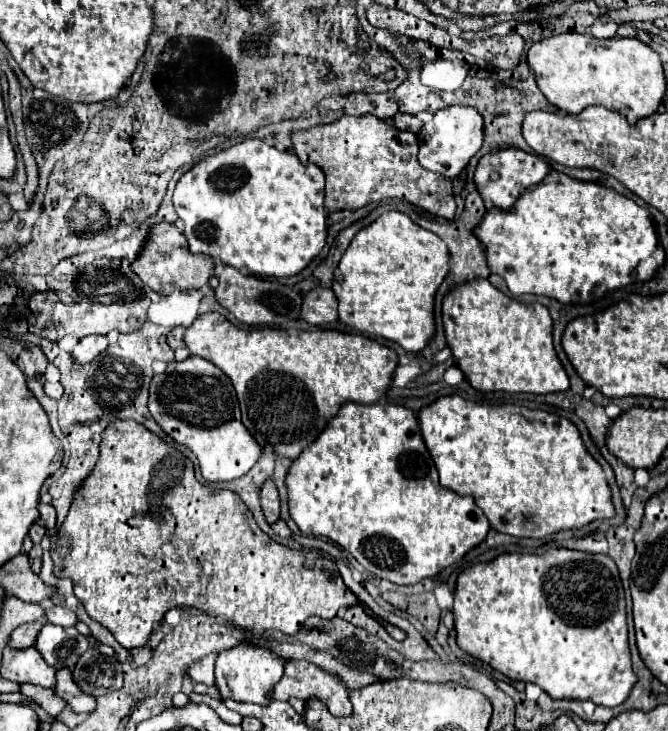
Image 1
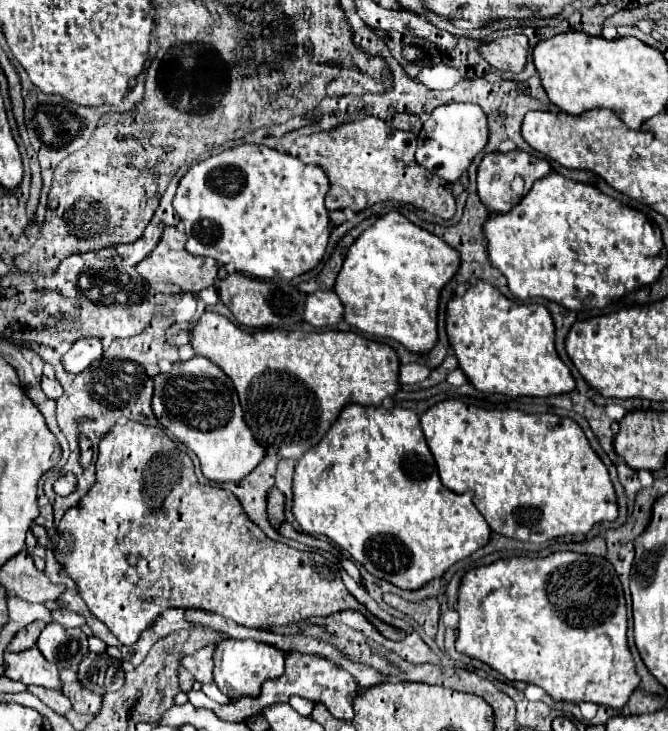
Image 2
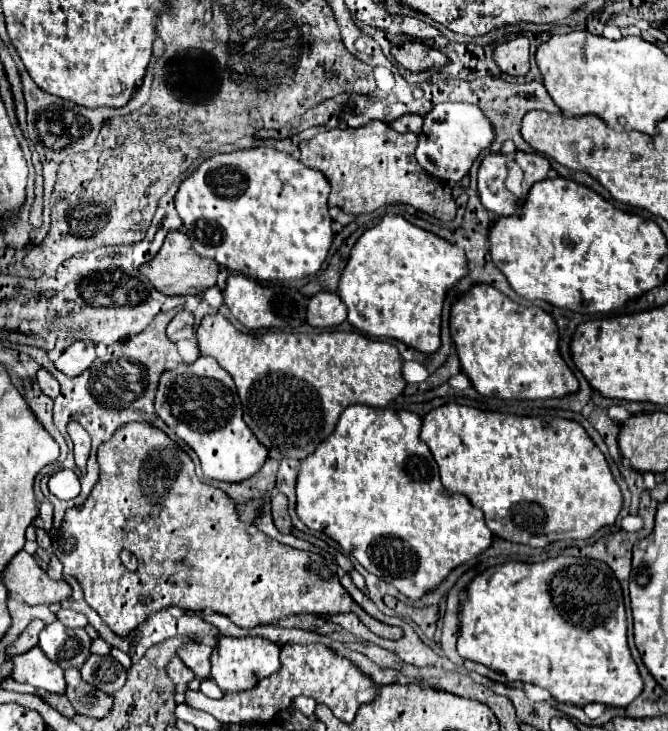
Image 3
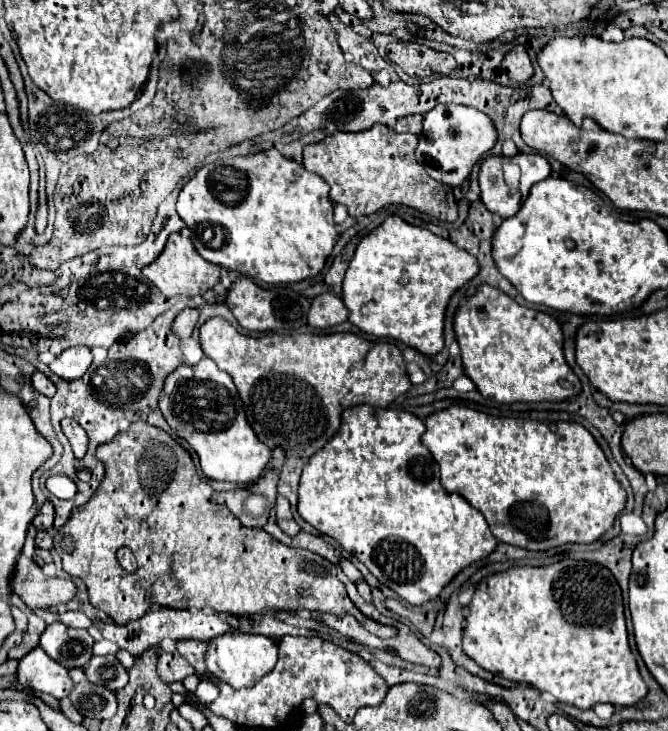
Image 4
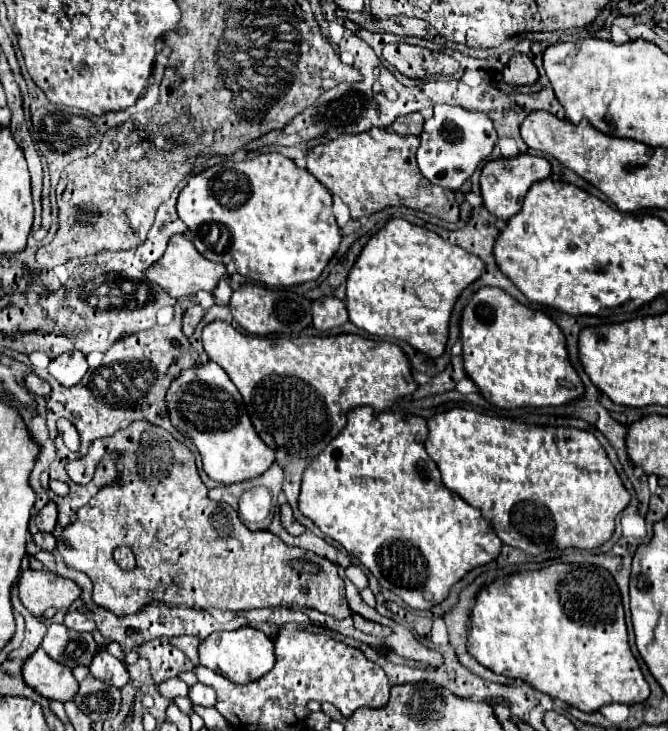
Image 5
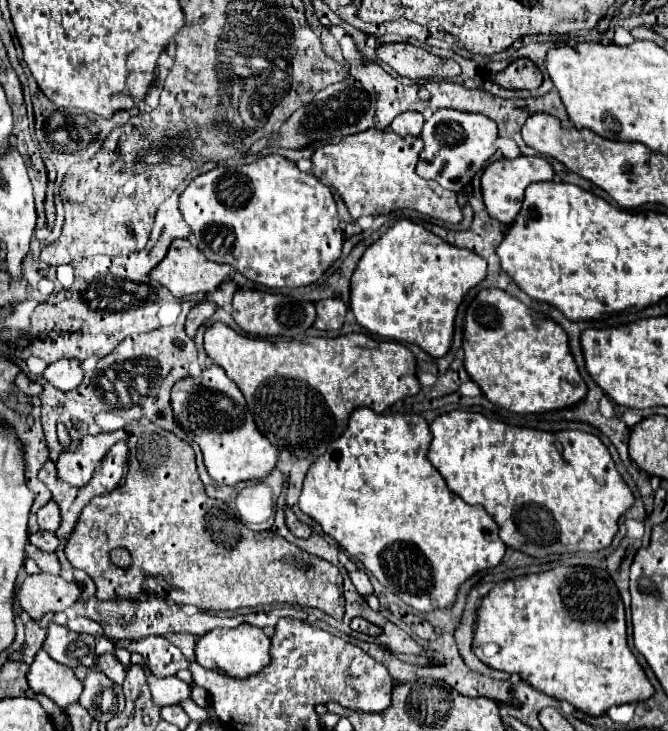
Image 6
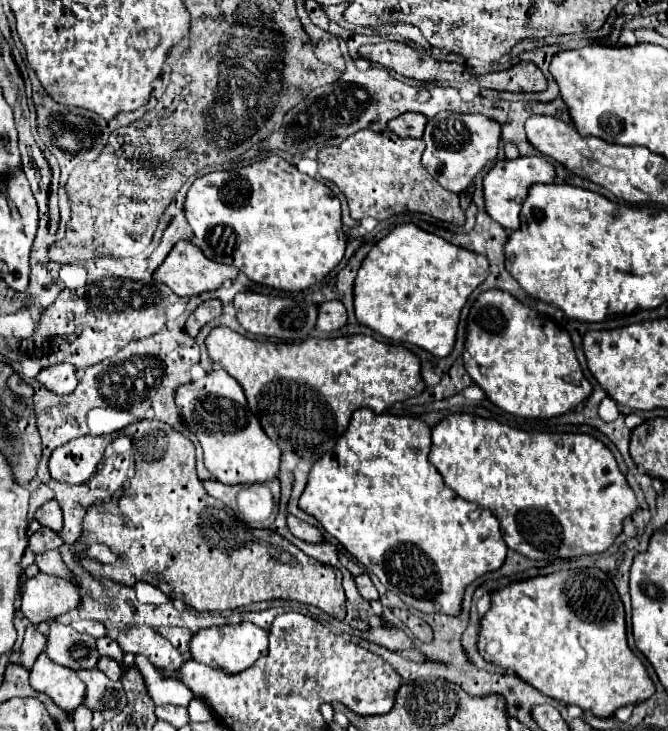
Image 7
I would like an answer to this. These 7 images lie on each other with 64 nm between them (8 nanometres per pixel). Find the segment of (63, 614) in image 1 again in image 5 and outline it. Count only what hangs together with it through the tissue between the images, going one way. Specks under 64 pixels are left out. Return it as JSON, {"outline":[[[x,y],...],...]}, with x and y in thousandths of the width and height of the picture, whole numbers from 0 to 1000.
{"outline":[[[99,837],[96,854],[114,865],[141,865],[144,862],[144,851],[138,851],[138,845],[132,845],[129,840],[120,840],[120,837]]]}

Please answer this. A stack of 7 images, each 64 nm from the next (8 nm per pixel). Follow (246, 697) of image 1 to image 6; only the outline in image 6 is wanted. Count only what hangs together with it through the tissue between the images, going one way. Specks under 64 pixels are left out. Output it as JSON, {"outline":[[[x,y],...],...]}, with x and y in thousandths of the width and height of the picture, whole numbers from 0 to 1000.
{"outline":[[[359,854],[356,859],[323,859],[296,873],[290,895],[293,895],[293,906],[302,908],[305,914],[329,917],[341,925],[368,927],[371,922],[383,922],[386,917],[401,911],[404,873],[398,870],[392,859],[377,856],[377,854]]]}

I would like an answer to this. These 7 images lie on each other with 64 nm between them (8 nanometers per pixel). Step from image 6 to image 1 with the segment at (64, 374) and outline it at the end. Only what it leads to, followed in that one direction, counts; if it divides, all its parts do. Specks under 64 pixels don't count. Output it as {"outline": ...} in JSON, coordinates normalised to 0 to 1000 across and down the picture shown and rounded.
{"outline":[[[141,457],[141,460],[129,460],[129,462],[123,462],[123,465],[117,468],[117,473],[111,476],[108,495],[117,498],[117,501],[123,501],[123,498],[141,492],[144,487],[150,487],[150,484],[159,479],[159,473],[162,473],[159,460],[144,460],[144,457]]]}

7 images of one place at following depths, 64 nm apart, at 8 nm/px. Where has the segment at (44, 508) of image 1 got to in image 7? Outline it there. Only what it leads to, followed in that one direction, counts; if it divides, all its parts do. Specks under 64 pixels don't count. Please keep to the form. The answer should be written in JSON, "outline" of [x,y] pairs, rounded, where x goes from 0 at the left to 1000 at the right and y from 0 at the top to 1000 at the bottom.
{"outline":[[[75,684],[66,692],[60,692],[54,698],[54,711],[63,720],[72,720],[72,722],[78,722],[78,725],[87,728],[93,722],[93,698],[90,698],[87,687],[84,684]]]}

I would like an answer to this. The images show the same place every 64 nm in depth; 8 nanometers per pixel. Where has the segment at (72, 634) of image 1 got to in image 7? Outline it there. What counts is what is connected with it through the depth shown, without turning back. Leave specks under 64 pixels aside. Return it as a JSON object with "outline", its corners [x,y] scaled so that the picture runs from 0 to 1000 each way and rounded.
{"outline":[[[75,851],[75,867],[69,881],[69,895],[78,906],[108,914],[108,917],[135,917],[147,908],[150,897],[144,889],[144,876],[132,867],[114,865],[108,856],[90,851]]]}

